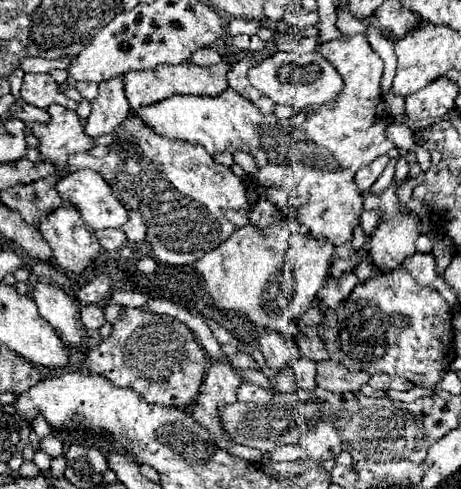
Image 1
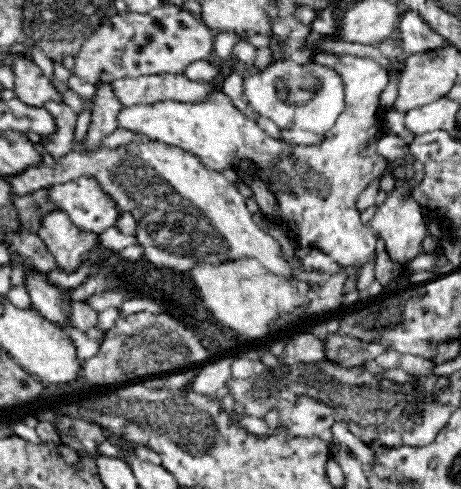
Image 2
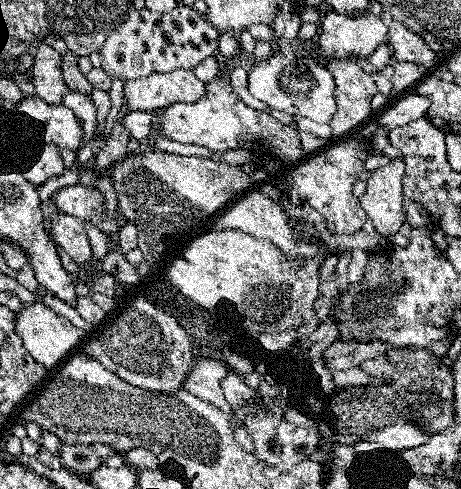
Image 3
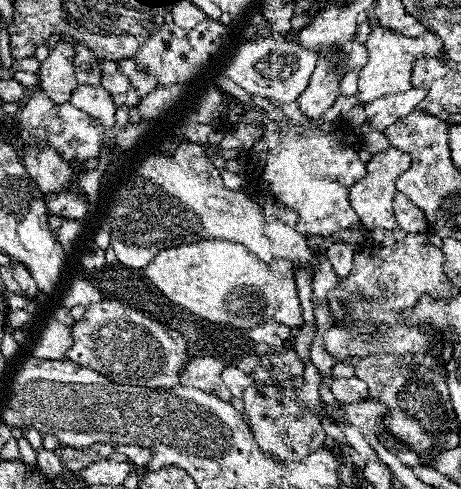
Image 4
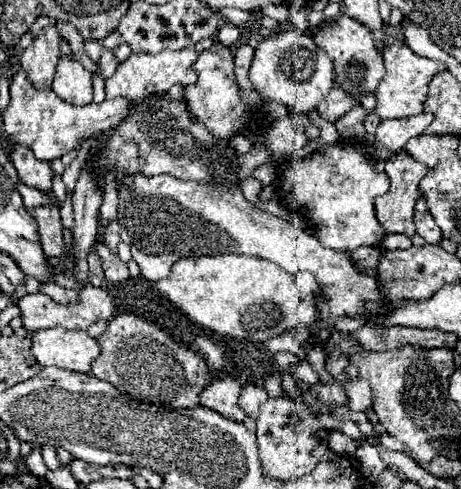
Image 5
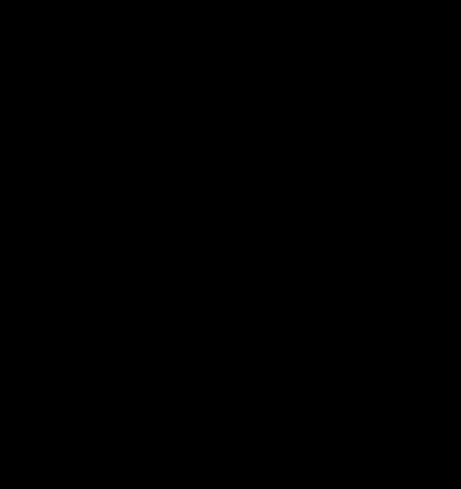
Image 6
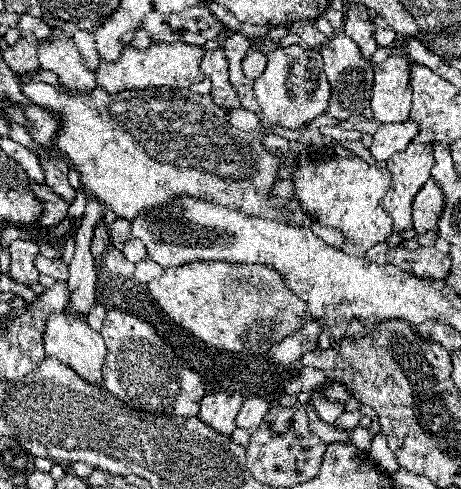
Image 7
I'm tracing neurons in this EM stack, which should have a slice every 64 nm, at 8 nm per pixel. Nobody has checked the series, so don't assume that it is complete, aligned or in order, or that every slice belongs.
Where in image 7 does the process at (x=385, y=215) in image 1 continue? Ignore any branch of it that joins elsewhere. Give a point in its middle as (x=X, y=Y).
(x=409, y=169)

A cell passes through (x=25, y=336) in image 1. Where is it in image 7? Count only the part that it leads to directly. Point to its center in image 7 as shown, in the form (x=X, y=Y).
(x=76, y=344)

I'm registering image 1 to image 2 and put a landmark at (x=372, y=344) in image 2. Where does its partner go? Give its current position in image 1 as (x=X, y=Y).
(x=361, y=367)

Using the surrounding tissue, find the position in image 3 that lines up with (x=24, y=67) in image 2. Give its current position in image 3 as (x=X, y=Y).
(x=47, y=64)

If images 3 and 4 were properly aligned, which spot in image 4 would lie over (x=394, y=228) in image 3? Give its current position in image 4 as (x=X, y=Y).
(x=385, y=229)

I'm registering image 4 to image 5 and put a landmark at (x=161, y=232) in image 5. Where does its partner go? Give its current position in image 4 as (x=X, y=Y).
(x=144, y=220)

